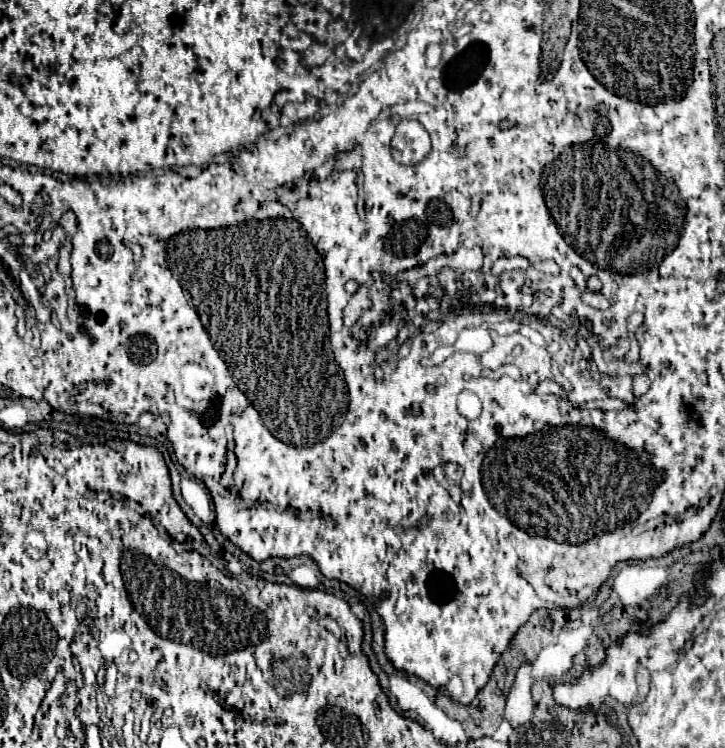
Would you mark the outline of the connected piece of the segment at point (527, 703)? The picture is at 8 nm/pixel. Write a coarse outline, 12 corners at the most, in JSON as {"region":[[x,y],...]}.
{"region":[[530,664],[520,666],[504,716],[512,728],[534,716]]}

